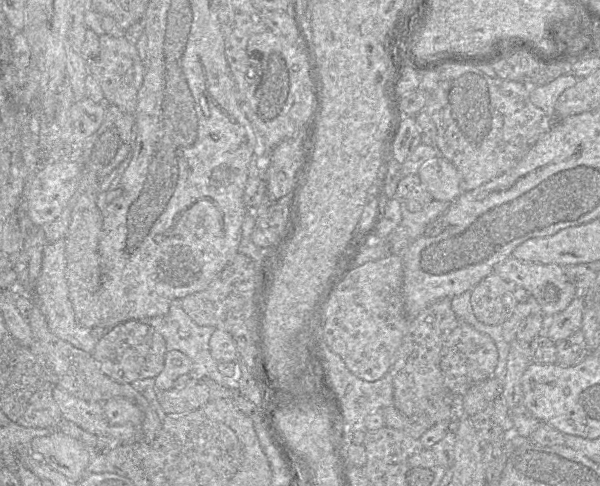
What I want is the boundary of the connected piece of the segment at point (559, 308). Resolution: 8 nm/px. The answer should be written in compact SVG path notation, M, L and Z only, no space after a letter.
M509 257L506 260L500 262L494 269L492 274L496 274L502 279L508 281L511 284L515 284L527 290L529 294L536 299L541 308L541 314L545 318L551 318L552 316L562 312L568 307L568 305L578 296L583 295L578 293L574 285L569 281L565 274L564 267L559 265L541 265L534 263L527 263L522 260L518 260L513 257Z

